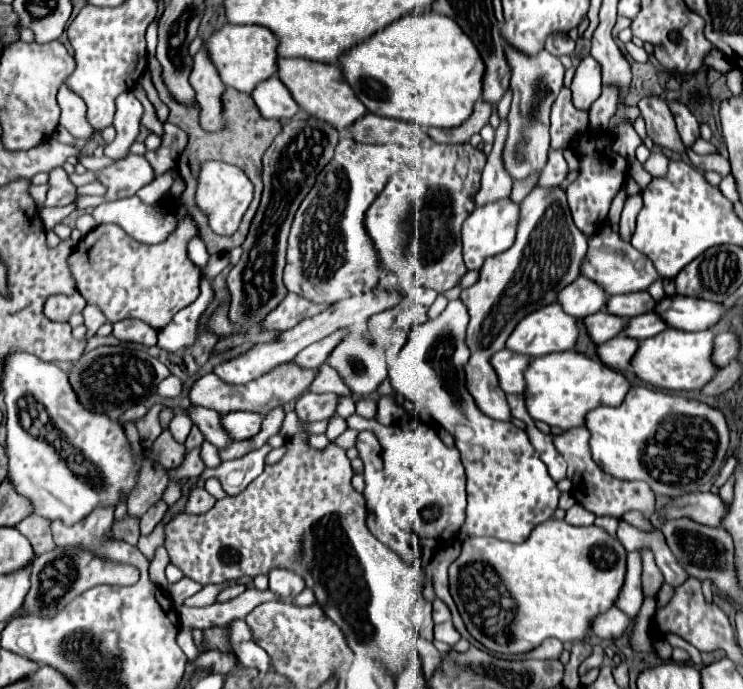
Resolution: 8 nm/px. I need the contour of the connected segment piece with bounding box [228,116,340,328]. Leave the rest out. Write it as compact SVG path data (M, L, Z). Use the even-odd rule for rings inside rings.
M298 116L282 126L282 132L274 138L272 146L266 150L262 170L264 178L262 202L252 220L248 236L242 242L242 258L228 274L228 288L232 294L230 302L232 322L244 322L248 328L260 326L264 314L274 310L288 294L282 282L282 272L286 262L290 224L300 202L316 182L316 176L332 160L338 140L340 132L332 124L320 122L318 118L312 116Z

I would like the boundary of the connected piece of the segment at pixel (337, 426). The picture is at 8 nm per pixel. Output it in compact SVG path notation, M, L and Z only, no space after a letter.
M334 416L332 420L330 420L330 424L328 424L328 430L326 430L326 436L328 436L328 440L330 442L334 442L344 430L346 430L348 426L346 426L346 420L344 418L340 418L340 416Z

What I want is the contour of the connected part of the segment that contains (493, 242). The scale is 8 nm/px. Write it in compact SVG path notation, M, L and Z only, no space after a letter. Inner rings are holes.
M502 198L484 206L478 206L468 214L462 226L462 256L468 270L480 270L484 260L508 250L516 236L516 222L520 216L520 206L510 198Z

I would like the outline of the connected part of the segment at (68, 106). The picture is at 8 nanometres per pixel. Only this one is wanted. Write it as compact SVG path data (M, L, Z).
M62 86L58 90L58 104L61 109L59 124L72 136L86 140L92 134L92 126L86 120L86 106L80 100L80 96L76 96L66 86Z

